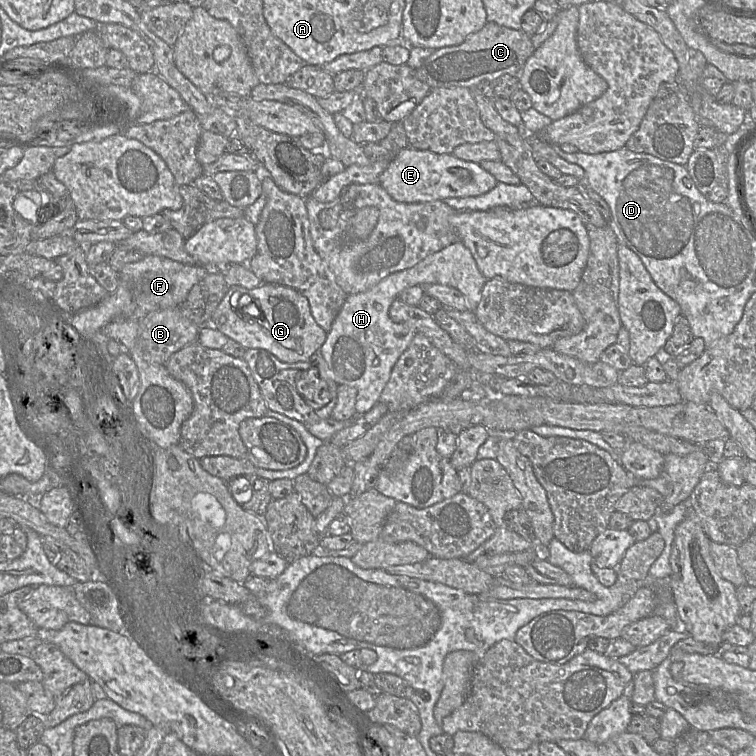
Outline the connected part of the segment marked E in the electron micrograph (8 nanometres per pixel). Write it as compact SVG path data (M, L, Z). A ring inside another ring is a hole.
M407 147L390 161L379 176L378 183L397 202L419 203L480 196L492 190L498 181L478 163L461 160L452 154Z

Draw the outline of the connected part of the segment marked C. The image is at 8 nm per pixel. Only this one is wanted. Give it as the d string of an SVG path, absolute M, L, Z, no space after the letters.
M487 21L479 31L469 35L461 44L435 50L420 67L415 69L415 73L417 78L431 89L452 87L473 89L481 81L493 82L505 74L519 79L525 62L535 50L530 36L521 29L515 30Z

